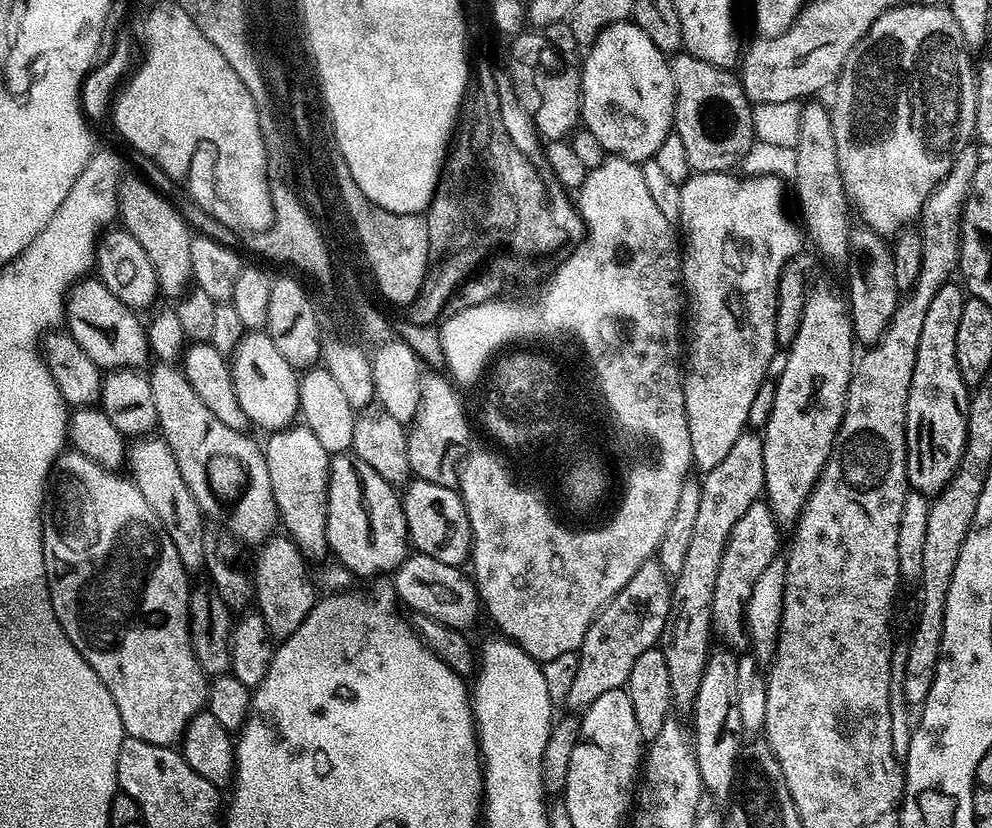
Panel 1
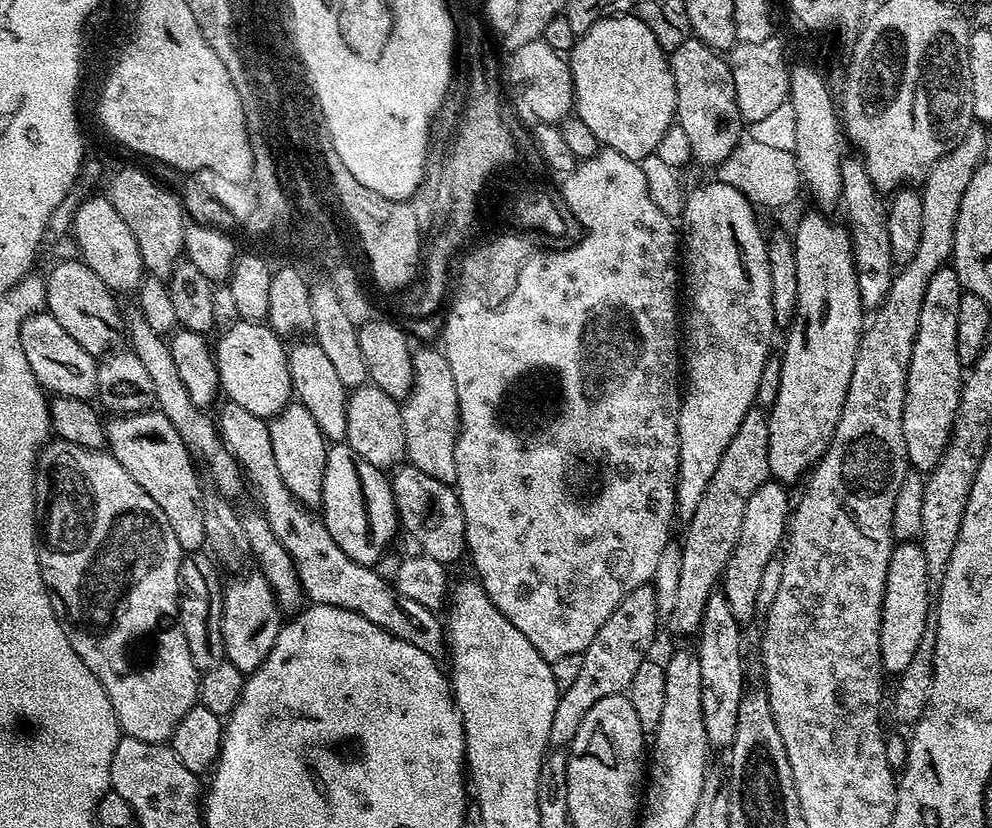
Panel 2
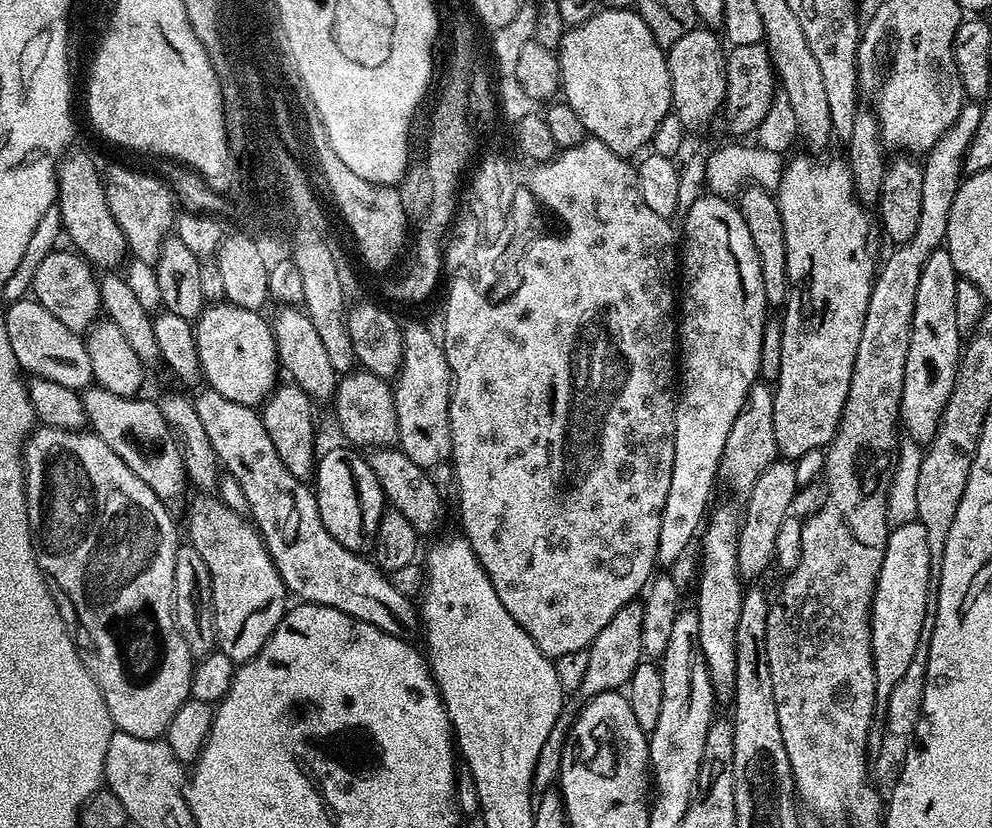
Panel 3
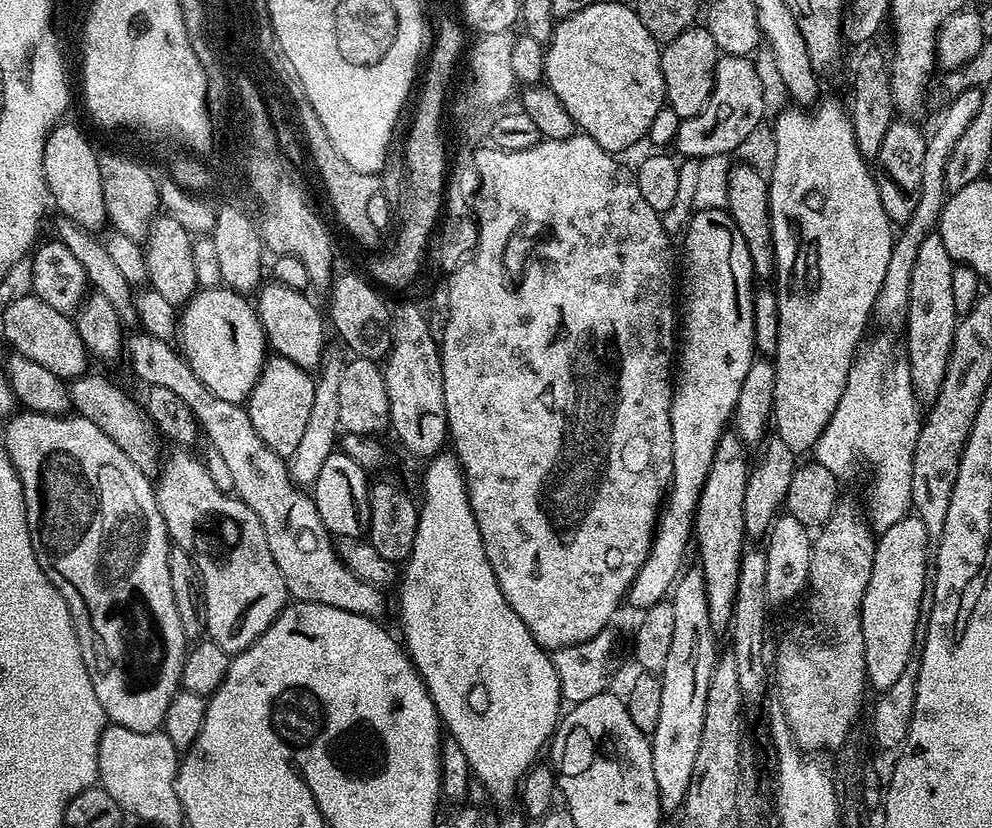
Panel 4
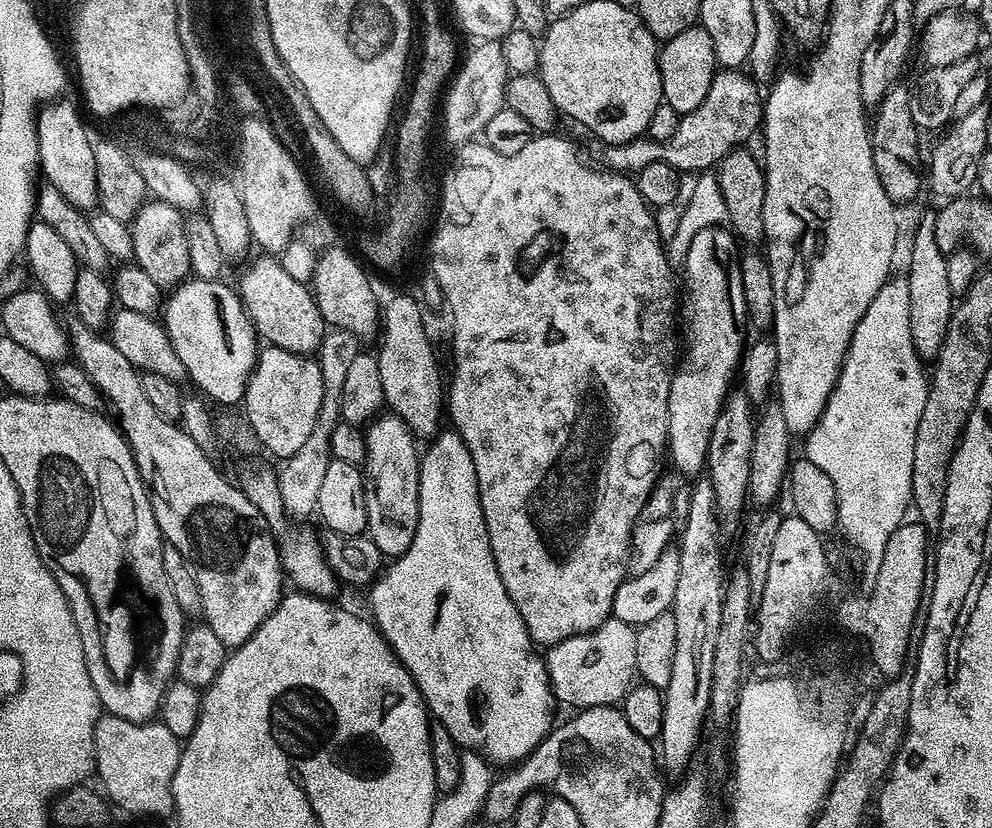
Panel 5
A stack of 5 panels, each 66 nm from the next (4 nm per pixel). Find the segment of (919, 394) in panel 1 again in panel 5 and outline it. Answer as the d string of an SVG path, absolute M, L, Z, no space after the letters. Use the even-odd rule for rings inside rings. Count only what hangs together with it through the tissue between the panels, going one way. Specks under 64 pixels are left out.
M924 211L914 232L908 258L908 273L904 278L910 295L910 334L914 338L914 350L921 358L934 358L940 353L954 307L954 295L948 285L947 255L934 238L936 224L937 211Z

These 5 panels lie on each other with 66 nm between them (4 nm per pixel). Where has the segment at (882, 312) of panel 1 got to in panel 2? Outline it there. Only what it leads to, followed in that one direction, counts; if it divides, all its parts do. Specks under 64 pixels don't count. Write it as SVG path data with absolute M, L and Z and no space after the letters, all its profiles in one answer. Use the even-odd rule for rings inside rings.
M845 155L840 161L842 170L842 208L848 211L846 227L852 237L852 261L858 278L858 294L865 309L875 310L886 298L892 285L894 261L890 250L890 234L886 230L886 202L882 193L870 182L866 166L859 155Z

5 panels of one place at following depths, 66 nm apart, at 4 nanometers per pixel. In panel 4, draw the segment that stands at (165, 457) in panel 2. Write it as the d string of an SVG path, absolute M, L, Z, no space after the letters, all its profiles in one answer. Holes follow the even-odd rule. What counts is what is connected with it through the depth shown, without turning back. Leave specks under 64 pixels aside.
M87 372L83 376L69 383L68 393L71 396L71 409L84 418L89 418L94 426L98 426L100 430L112 442L118 444L132 462L145 475L153 475L160 466L162 451L158 446L160 441L158 432L154 423L145 414L145 411L130 400L129 396L124 394L123 390L118 388L112 381L104 376Z

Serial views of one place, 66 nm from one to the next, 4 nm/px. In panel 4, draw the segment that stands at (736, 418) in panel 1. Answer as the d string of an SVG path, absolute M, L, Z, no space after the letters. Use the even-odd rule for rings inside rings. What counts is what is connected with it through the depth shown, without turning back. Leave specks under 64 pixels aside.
M723 208L691 213L688 233L684 236L684 260L688 263L688 273L682 284L682 319L678 324L678 371L674 376L672 405L670 406L670 434L672 435L672 482L666 499L658 513L656 531L652 538L650 554L638 570L632 585L628 587L627 603L639 610L647 610L661 603L671 593L682 569L688 544L693 543L696 527L696 507L702 494L702 486L710 474L710 462L714 460L714 450L729 422L733 419L739 390L750 366L757 359L754 338L754 273L750 250L746 250L746 238L734 222L731 214Z

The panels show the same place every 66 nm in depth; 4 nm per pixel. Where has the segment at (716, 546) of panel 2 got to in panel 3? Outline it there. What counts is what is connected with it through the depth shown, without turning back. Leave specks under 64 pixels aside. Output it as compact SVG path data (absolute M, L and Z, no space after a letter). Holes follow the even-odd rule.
M757 380L752 384L746 402L743 403L734 423L727 434L726 446L723 447L723 456L720 459L719 479L730 484L731 488L747 494L765 472L766 466L777 459L777 440L774 438L774 402L775 391L765 381Z

